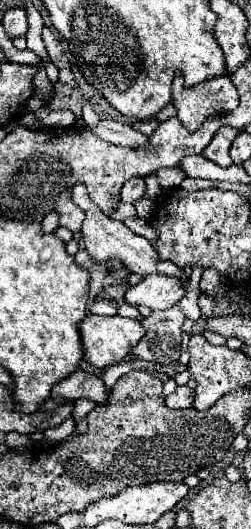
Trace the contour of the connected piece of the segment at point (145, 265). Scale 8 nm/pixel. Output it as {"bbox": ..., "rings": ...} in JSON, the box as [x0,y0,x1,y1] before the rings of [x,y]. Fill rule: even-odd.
{"bbox":[73,182,189,288],"rings":[[[77,182],[77,184],[73,186],[73,204],[77,204],[77,206],[85,212],[85,220],[83,220],[81,234],[83,234],[83,240],[85,240],[85,248],[87,248],[87,252],[93,256],[93,260],[103,262],[103,260],[107,260],[107,258],[119,258],[119,260],[121,260],[131,272],[135,272],[135,274],[141,274],[141,276],[147,276],[147,274],[177,276],[177,278],[183,282],[185,288],[189,286],[189,278],[187,278],[187,274],[183,272],[183,268],[173,266],[173,262],[165,262],[165,260],[157,258],[157,254],[155,254],[155,250],[153,250],[153,244],[151,244],[147,238],[133,234],[123,222],[117,222],[117,220],[107,218],[107,216],[93,204],[93,200],[89,198],[89,194],[87,194],[83,182]]]}

